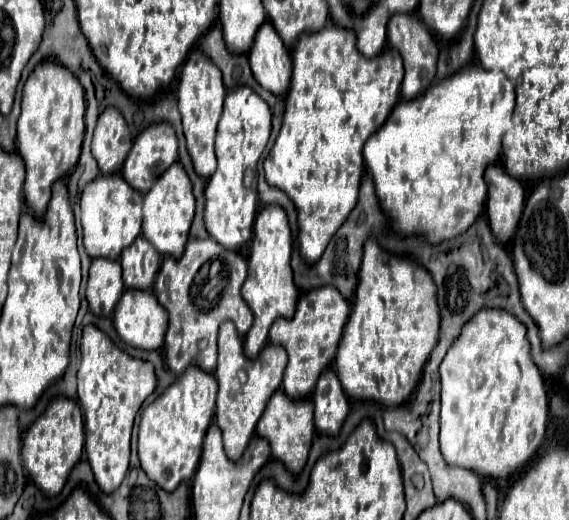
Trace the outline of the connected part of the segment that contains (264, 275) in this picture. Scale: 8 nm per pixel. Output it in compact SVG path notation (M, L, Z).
M280 205L264 207L254 223L254 239L248 255L248 275L242 285L242 297L254 315L254 323L244 337L244 353L248 355L248 359L256 359L260 349L266 345L270 325L278 317L292 319L292 313L296 311L298 289L292 279L290 253L292 253L292 233L284 209Z

